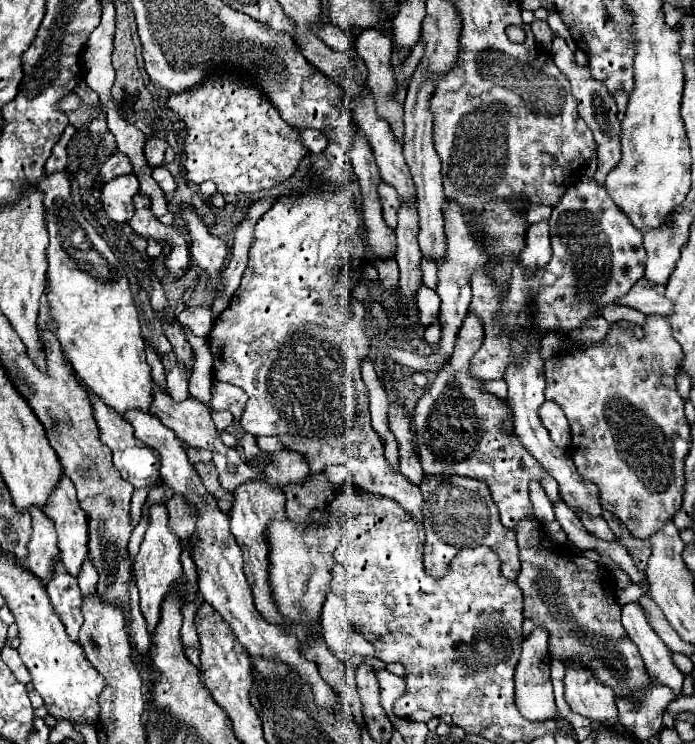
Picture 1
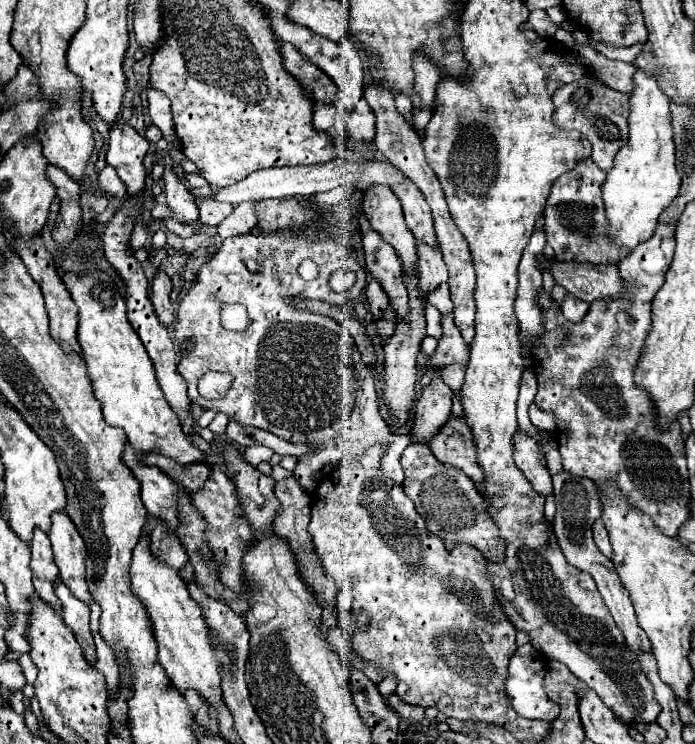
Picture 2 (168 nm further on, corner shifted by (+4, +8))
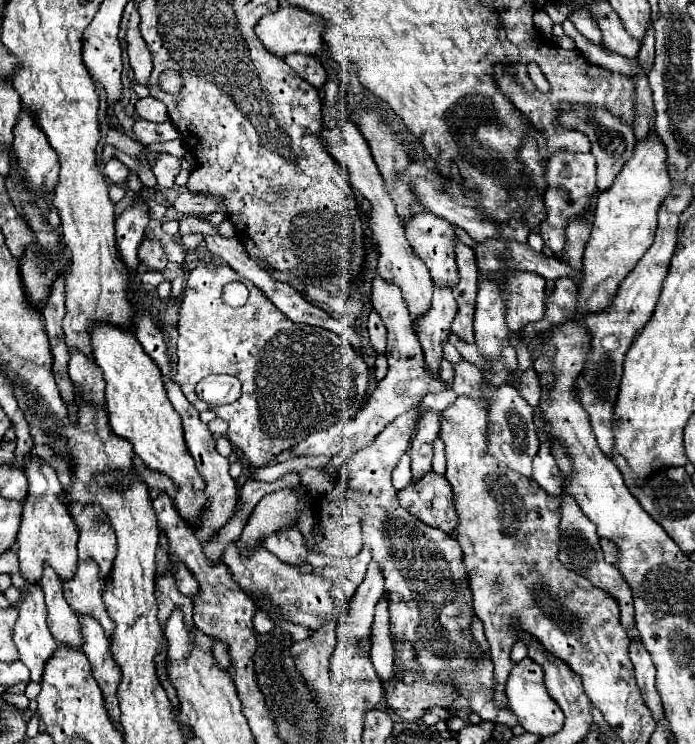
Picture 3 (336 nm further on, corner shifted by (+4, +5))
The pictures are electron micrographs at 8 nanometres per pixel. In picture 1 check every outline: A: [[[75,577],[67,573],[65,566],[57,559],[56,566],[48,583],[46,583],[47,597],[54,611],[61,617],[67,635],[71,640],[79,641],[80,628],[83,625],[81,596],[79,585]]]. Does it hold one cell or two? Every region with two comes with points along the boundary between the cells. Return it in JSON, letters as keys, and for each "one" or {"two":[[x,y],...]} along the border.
{"A":"one"}

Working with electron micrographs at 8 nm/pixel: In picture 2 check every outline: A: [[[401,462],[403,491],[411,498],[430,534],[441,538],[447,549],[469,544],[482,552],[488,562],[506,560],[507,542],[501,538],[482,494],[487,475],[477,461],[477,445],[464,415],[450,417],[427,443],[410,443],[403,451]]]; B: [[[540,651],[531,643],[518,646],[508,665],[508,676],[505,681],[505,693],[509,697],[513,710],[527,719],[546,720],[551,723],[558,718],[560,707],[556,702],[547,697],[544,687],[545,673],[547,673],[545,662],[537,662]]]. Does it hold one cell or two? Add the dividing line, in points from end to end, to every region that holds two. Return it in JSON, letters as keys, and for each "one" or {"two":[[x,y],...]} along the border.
{"A":{"two":[[427,443],[430,451],[440,461],[460,469],[481,491]]},"B":"one"}

